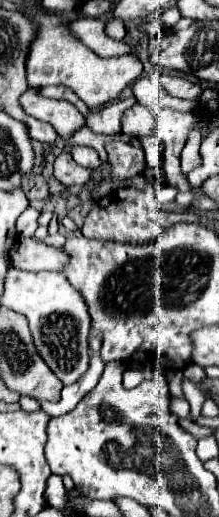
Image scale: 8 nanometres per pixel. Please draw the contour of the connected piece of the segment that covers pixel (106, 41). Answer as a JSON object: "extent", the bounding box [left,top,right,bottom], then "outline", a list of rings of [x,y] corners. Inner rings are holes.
{"extent":[67,18,133,56],"outline":[[[79,18],[79,20],[73,20],[73,22],[67,22],[67,28],[73,36],[77,36],[87,48],[97,52],[99,56],[133,54],[133,48],[129,48],[125,42],[115,42],[103,32],[105,30],[103,20]]]}

